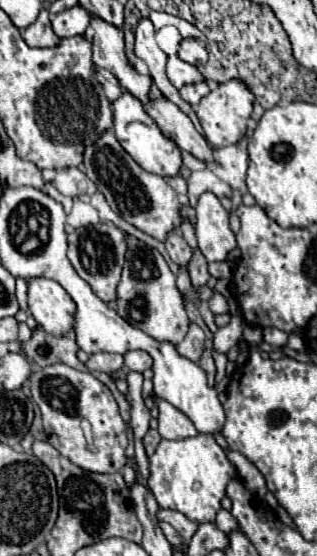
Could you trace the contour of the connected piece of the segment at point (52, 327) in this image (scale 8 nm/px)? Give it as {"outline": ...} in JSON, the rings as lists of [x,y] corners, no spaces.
{"outline":[[[54,280],[28,282],[28,308],[38,326],[52,336],[64,336],[74,328],[74,300]]]}

